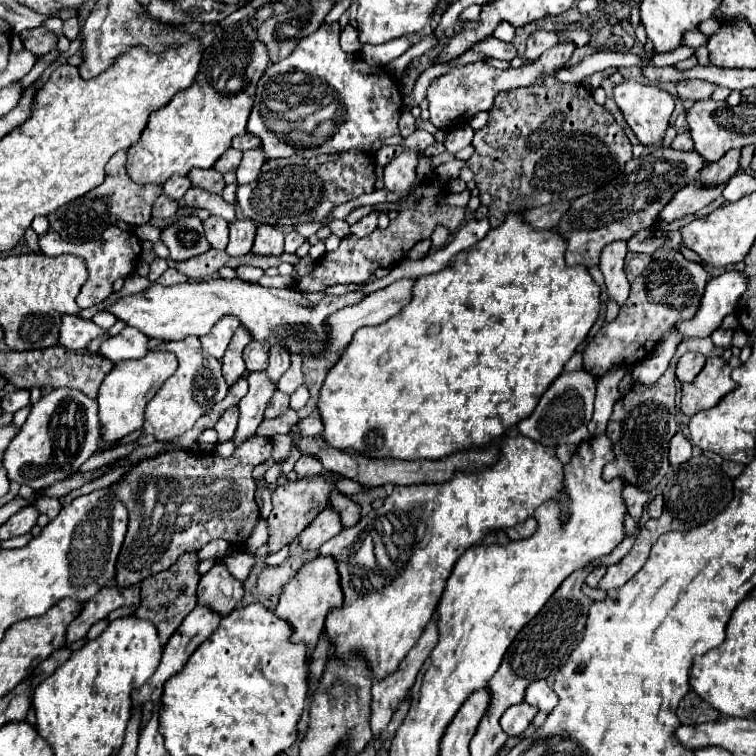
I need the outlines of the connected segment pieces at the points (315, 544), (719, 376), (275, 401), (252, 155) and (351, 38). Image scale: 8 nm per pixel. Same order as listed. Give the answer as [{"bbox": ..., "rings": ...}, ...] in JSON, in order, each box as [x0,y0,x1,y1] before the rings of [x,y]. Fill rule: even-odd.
[{"bbox":[299,509,343,551],"rings":[[[325,509],[319,513],[319,517],[315,517],[315,521],[311,521],[311,525],[299,535],[299,545],[307,551],[317,551],[325,541],[329,541],[331,537],[335,537],[339,531],[343,529],[339,515],[333,509]]]},{"bbox":[681,359,737,417],"rings":[[[723,359],[707,361],[703,371],[691,383],[683,383],[681,389],[681,411],[687,417],[693,417],[697,411],[715,407],[723,395],[737,387],[729,377],[733,367]],[[713,363],[713,365],[709,365]]]},{"bbox":[265,391,289,419],"rings":[[[277,391],[277,393],[271,397],[271,401],[267,403],[265,419],[275,419],[275,417],[279,417],[283,411],[287,411],[287,409],[289,409],[289,395]]]},{"bbox":[237,149,265,185],"rings":[[[253,149],[253,151],[247,151],[243,153],[243,161],[237,169],[237,185],[245,185],[245,183],[251,183],[259,177],[261,173],[261,165],[265,163],[265,157],[261,153],[261,149]]]},{"bbox":[341,25,361,53],"rings":[[[347,25],[347,27],[343,29],[343,33],[341,33],[341,49],[347,51],[347,53],[357,53],[357,51],[361,51],[361,43],[359,43],[359,39],[357,39],[357,29],[355,29],[355,27]]]}]

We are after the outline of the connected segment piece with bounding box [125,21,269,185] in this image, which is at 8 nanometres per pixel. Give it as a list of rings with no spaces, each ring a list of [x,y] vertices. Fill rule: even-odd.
[[[249,21],[227,25],[223,35],[207,47],[193,85],[179,91],[163,109],[151,113],[141,139],[127,151],[125,167],[131,181],[163,185],[175,173],[187,175],[195,167],[211,169],[231,147],[231,139],[247,133],[245,125],[253,107],[255,85],[267,63],[267,49],[255,41],[255,29]]]

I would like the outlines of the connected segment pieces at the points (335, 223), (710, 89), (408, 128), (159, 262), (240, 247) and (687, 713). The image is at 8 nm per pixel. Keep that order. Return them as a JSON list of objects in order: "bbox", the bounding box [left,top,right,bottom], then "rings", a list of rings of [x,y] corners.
[{"bbox":[329,219,351,237],"rings":[[[333,219],[331,223],[329,223],[329,229],[331,229],[331,233],[333,235],[337,235],[337,237],[347,237],[351,231],[349,231],[349,225],[347,225],[347,221],[343,221],[343,219]]]},{"bbox":[677,79,717,101],"rings":[[[687,79],[677,83],[677,93],[683,101],[701,101],[701,99],[711,99],[715,93],[717,85],[709,81],[699,81],[699,79]]]},{"bbox":[399,109,417,138],"rings":[[[403,109],[403,115],[401,115],[401,121],[399,121],[399,131],[401,131],[401,135],[403,138],[409,137],[417,127],[415,127],[415,117],[411,115],[411,111],[409,109]]]},{"bbox":[149,257,167,281],"rings":[[[155,257],[155,261],[151,263],[151,273],[149,273],[149,281],[155,281],[155,279],[159,279],[165,271],[167,271],[167,261],[165,259],[161,259],[161,257]]]},{"bbox":[225,219,257,257],"rings":[[[243,219],[243,221],[231,223],[229,229],[231,229],[231,235],[229,235],[229,245],[227,245],[225,251],[229,255],[233,255],[233,257],[251,253],[251,245],[253,245],[257,225],[253,221],[249,221],[249,219]]]},{"bbox":[677,691,721,725],"rings":[[[689,691],[683,699],[681,705],[677,709],[677,717],[683,725],[691,725],[691,723],[709,723],[709,721],[717,721],[721,717],[721,713],[717,709],[713,709],[709,703],[705,703],[697,693]]]}]

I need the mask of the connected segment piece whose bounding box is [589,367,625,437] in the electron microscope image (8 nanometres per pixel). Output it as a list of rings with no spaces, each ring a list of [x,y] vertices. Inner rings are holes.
[[[615,367],[611,371],[607,371],[605,375],[601,375],[597,379],[597,397],[595,397],[595,413],[593,419],[589,421],[589,435],[597,437],[605,433],[611,409],[615,405],[615,401],[619,399],[619,391],[617,385],[619,381],[625,377],[625,371]]]

